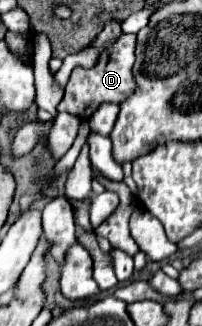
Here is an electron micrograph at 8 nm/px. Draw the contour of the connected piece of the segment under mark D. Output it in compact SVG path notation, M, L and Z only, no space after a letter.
M114 19L108 21L104 25L104 29L98 33L98 37L92 41L94 47L104 47L108 41L112 41L106 49L100 51L100 57L96 61L94 67L84 69L84 67L74 67L70 81L66 85L66 93L62 97L62 101L58 103L56 111L58 113L70 113L76 117L84 117L90 119L94 115L94 111L98 111L98 107L102 103L118 103L122 105L130 95L134 95L136 91L136 79L134 79L134 61L136 61L136 35L128 35L122 31L122 21Z

